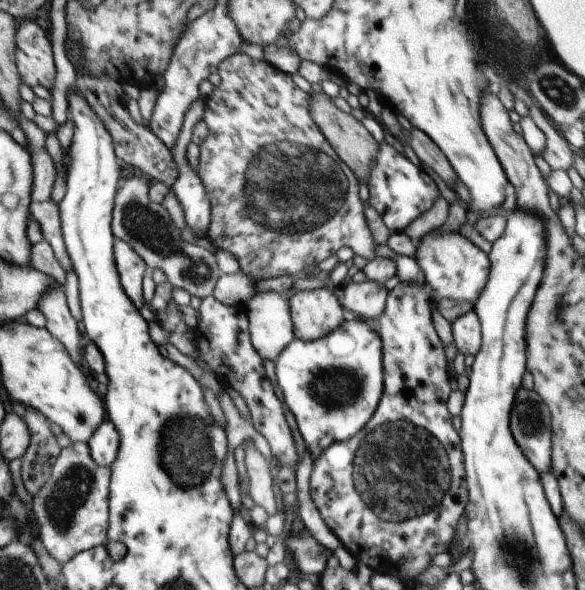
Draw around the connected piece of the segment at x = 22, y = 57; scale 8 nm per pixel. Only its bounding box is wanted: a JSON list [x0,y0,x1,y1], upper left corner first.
[17,19,56,89]

